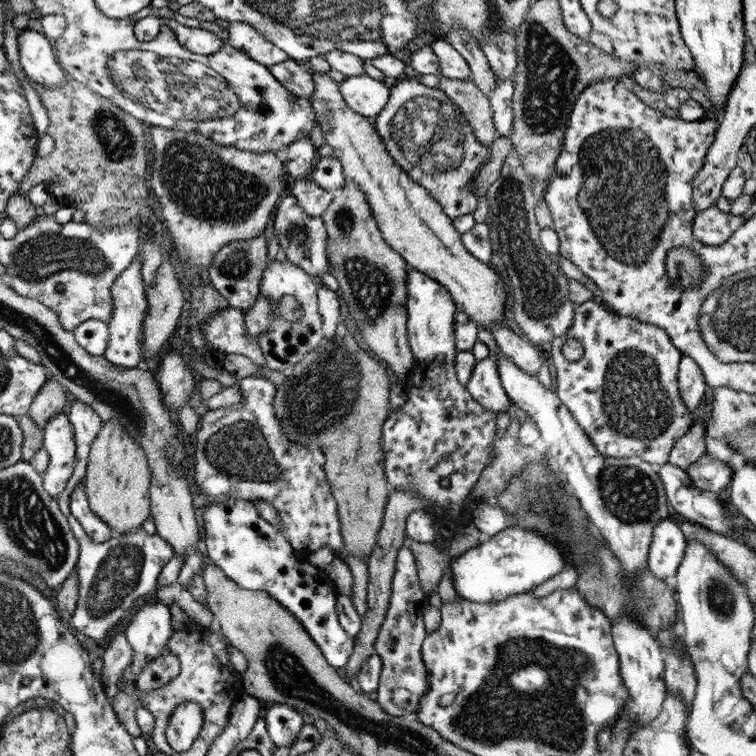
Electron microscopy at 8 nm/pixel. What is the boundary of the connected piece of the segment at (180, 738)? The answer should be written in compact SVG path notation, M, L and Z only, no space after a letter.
M193 700L180 703L168 720L166 736L169 745L177 752L188 751L201 731L204 724L204 713L201 706Z

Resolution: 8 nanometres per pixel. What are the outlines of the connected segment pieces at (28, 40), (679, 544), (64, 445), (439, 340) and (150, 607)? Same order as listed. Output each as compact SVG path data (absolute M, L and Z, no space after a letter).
M30 28L19 30L16 44L25 74L34 82L57 88L70 79L57 61L53 41L48 40L44 33Z
M669 518L654 527L647 566L655 577L672 581L685 555L687 543L681 528Z
M60 413L47 420L43 435L43 447L49 454L47 469L42 474L44 487L51 497L56 497L66 488L75 467L74 429L69 418Z
M411 269L406 281L408 291L407 339L414 355L413 370L405 379L407 399L387 417L383 424L382 452L385 460L387 483L396 490L413 492L427 504L436 504L450 513L450 522L467 522L472 519L472 512L481 502L469 498L480 478L481 472L495 456L493 440L497 428L497 416L483 408L473 399L465 385L458 381L456 375L454 338L456 304L438 281L429 278L418 270Z
M153 596L149 603L134 614L125 630L125 636L129 644L132 645L134 652L134 660L130 664L134 676L138 677L147 663L168 651L169 640L172 638L174 631L169 605L162 604L156 596Z

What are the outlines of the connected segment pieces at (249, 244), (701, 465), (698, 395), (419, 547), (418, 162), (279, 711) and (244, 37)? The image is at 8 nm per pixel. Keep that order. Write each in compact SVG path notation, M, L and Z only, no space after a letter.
M264 235L254 240L238 240L228 244L214 256L213 267L208 271L208 281L230 302L231 308L250 312L257 306L261 294L261 283L269 266L268 244Z
M704 455L686 470L692 479L693 487L719 493L731 483L733 472L728 464L712 455Z
M683 355L679 362L678 385L687 409L690 412L696 410L700 402L703 402L707 384L704 382L704 376L698 364L686 355Z
M405 534L403 546L408 547L414 553L419 583L429 598L429 593L437 590L438 583L444 576L444 571L449 568L452 557L440 551L434 543L416 542L407 534Z
M400 78L391 86L388 102L376 116L373 125L382 137L390 156L412 180L427 188L451 219L473 213L477 209L479 196L475 193L473 178L489 160L490 149L478 142L464 113L445 92L436 87L425 86L419 80Z
M280 703L267 704L266 722L270 739L277 748L288 748L298 740L298 734L304 726L302 713L294 707Z
M232 22L227 29L227 43L239 51L247 53L255 61L269 67L289 59L281 48L274 46L270 40L247 22Z

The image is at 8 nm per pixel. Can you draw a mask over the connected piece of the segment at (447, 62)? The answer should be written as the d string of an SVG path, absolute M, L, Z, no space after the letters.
M444 39L431 44L439 64L439 74L450 79L470 79L471 70L464 57Z

